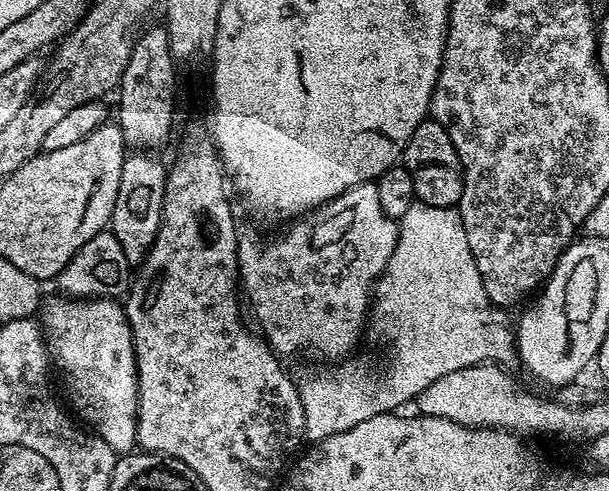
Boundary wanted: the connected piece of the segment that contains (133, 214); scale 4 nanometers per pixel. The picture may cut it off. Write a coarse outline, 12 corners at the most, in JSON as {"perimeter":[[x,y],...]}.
{"perimeter":[[129,152],[111,229],[130,267],[161,227],[166,167]]}

